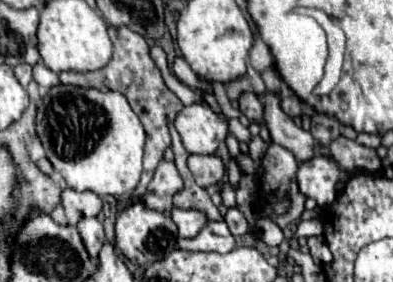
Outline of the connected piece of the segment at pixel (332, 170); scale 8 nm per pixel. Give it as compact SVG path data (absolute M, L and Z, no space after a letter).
M315 155L311 161L299 163L295 177L299 191L305 197L317 201L319 207L327 207L335 201L335 185L339 181L339 167L333 159Z

